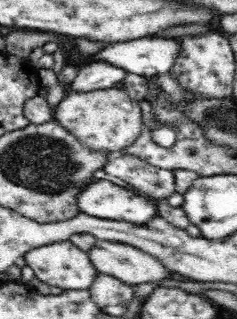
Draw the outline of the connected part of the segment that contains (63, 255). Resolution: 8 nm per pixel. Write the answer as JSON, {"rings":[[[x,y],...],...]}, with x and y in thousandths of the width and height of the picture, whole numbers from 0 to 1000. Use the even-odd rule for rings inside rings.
{"rings":[[[295,752],[228,759],[169,777],[139,777],[101,806],[110,831],[122,834],[148,871],[207,900],[249,900],[266,909],[363,909],[388,903],[422,859],[392,831],[371,787],[329,777]]]}

